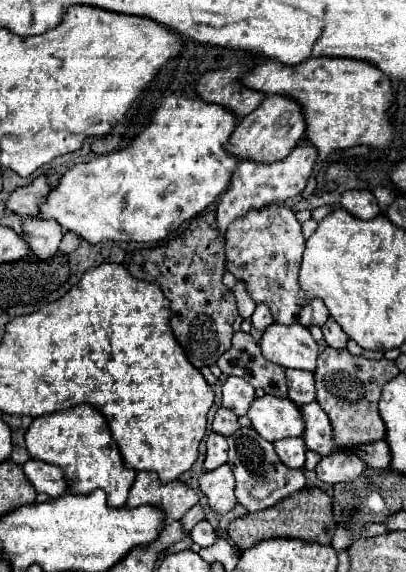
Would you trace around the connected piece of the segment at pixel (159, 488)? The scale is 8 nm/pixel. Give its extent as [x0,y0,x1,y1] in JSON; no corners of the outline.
[126,470,198,524]

